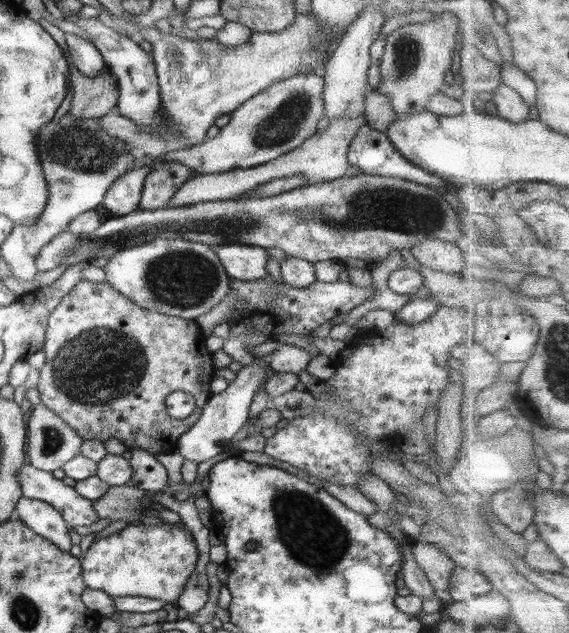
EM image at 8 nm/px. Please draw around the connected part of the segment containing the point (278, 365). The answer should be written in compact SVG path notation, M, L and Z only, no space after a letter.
M284 343L269 354L268 365L276 373L299 373L306 369L312 358L309 350Z

